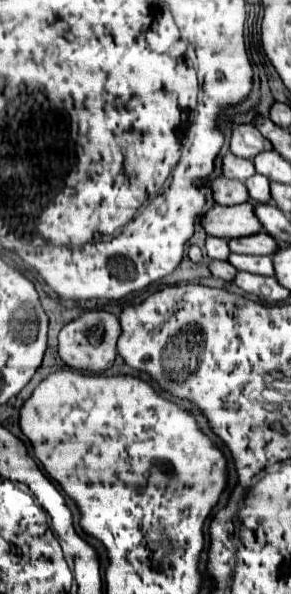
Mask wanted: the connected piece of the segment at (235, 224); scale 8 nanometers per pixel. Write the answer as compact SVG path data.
M250 202L236 206L216 204L202 216L202 226L210 236L228 240L262 232L262 224L258 216L254 216L254 204Z

